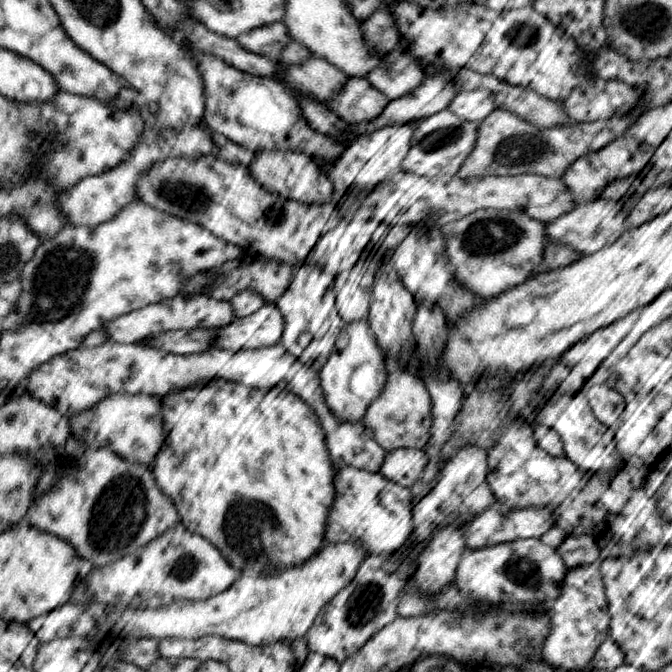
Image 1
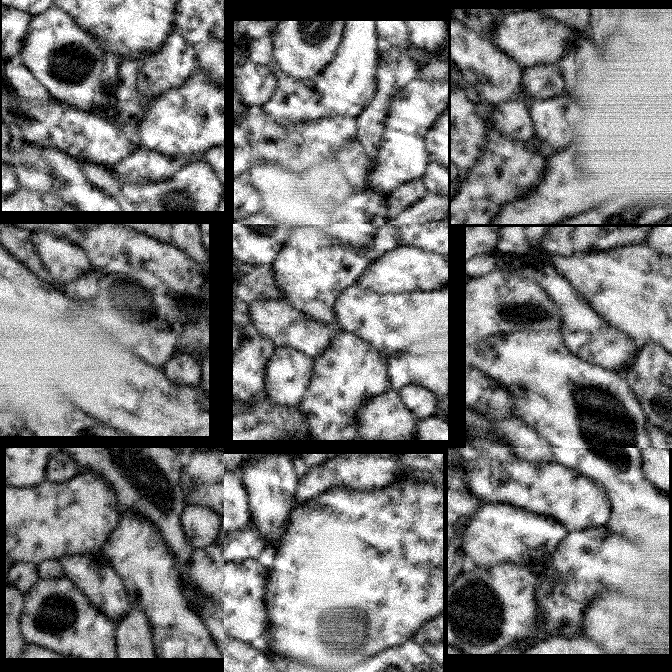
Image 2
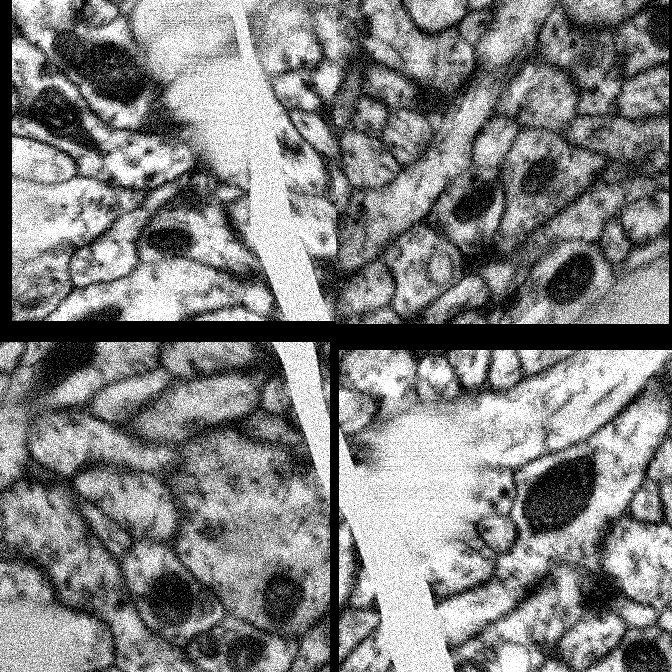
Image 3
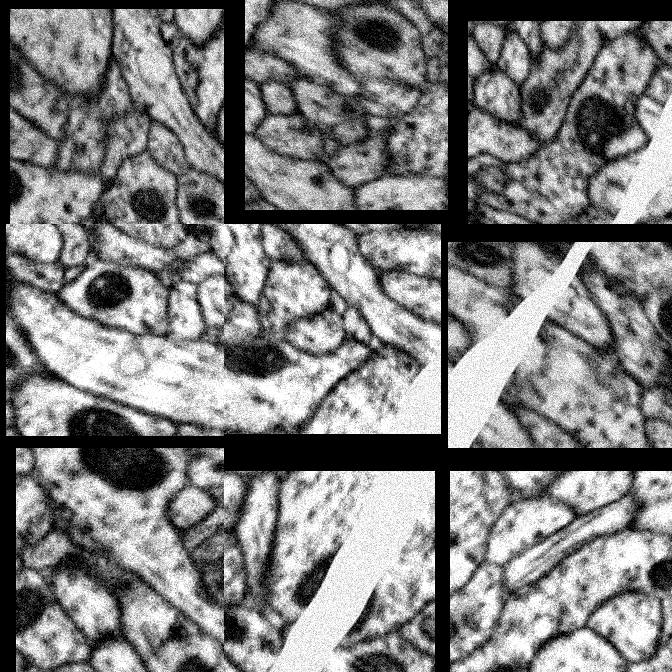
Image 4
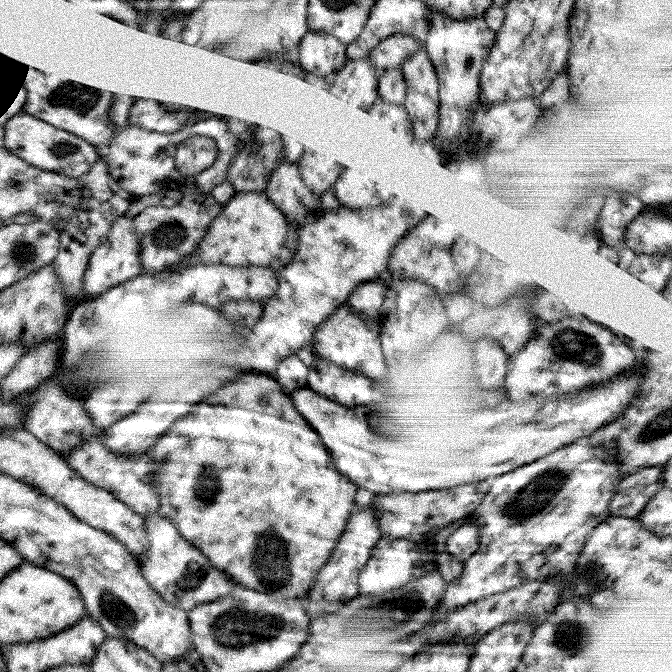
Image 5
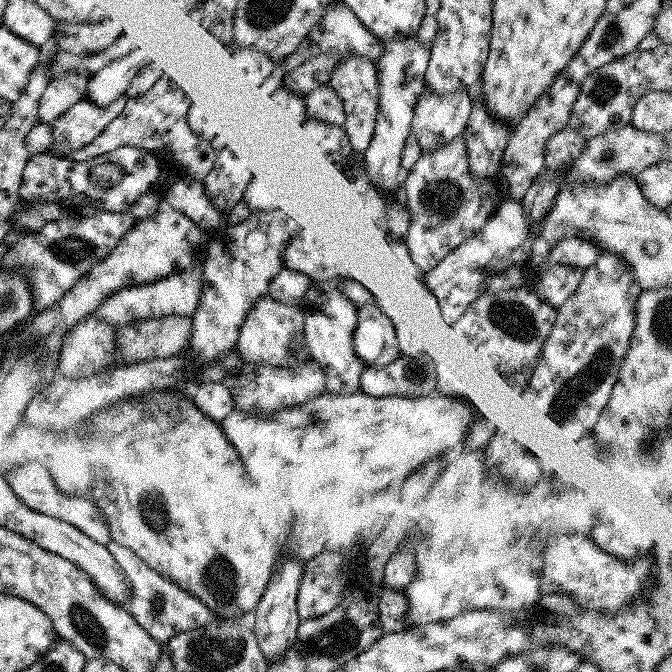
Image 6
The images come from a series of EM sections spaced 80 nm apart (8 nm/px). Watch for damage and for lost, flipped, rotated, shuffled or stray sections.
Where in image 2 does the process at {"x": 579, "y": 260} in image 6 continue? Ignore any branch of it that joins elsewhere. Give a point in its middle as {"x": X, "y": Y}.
{"x": 62, "y": 259}

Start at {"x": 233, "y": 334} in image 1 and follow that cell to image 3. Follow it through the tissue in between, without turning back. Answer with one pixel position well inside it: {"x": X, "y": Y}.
{"x": 347, "y": 411}

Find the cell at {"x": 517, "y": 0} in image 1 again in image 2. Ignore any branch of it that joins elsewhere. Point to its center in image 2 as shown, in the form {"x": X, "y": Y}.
{"x": 255, "y": 83}

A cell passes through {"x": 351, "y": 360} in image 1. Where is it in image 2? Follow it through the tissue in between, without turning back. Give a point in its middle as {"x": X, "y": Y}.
{"x": 270, "y": 482}

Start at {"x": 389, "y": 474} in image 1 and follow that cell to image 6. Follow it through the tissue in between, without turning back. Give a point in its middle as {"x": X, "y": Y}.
{"x": 399, "y": 573}

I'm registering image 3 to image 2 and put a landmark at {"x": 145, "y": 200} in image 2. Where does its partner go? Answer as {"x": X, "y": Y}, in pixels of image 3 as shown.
{"x": 577, "y": 164}

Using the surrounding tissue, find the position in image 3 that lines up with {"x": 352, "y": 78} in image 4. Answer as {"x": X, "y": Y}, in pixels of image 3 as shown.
{"x": 322, "y": 75}

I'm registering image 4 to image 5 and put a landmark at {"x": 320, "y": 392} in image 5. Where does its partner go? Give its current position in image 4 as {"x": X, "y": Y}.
{"x": 331, "y": 340}

